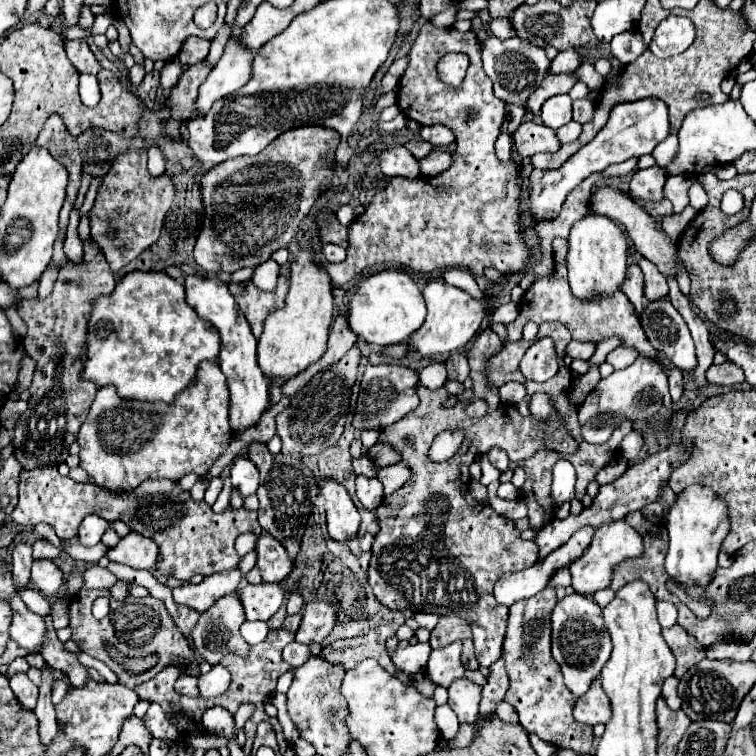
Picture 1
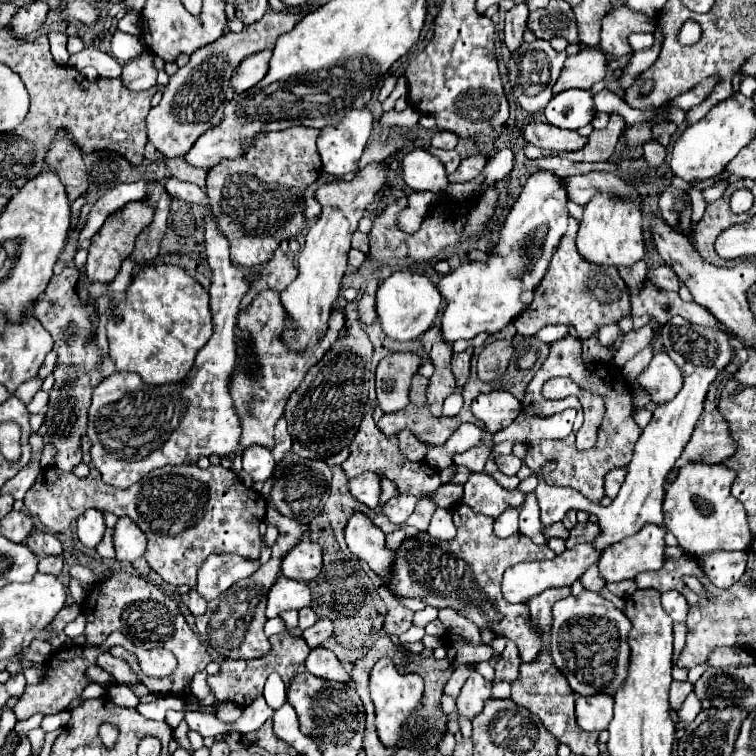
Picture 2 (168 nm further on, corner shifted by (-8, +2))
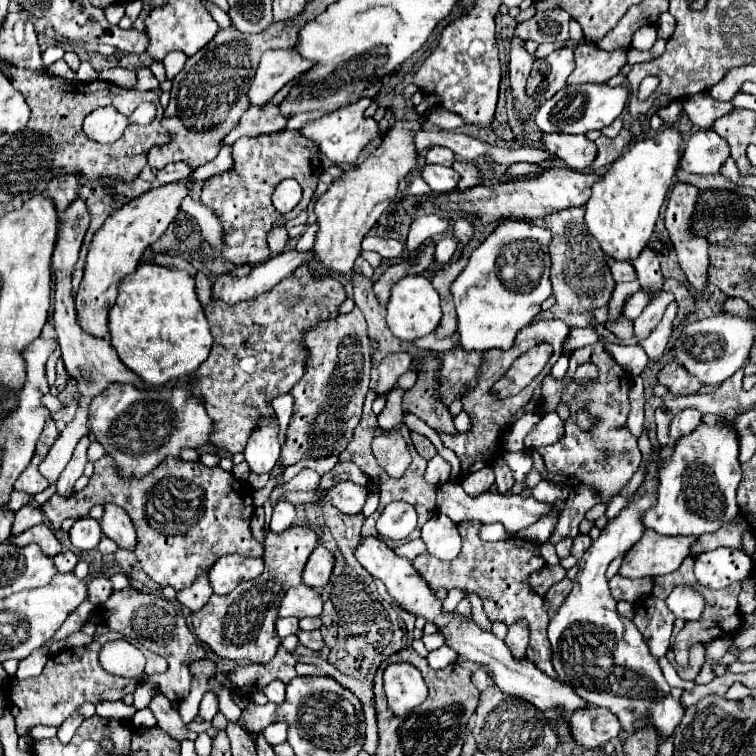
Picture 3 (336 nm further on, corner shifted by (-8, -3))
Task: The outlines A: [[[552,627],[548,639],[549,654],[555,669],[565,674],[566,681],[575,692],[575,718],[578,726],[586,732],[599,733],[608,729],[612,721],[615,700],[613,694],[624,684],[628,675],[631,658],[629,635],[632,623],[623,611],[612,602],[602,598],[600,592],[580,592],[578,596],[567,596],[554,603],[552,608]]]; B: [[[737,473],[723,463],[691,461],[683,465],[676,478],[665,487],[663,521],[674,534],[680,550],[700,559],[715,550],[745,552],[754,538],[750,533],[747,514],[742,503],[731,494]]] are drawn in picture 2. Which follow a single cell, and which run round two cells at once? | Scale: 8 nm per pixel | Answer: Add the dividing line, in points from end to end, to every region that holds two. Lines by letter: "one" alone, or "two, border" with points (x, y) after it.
A: two, border (575, 695), (608, 693), (612, 696)
B: one

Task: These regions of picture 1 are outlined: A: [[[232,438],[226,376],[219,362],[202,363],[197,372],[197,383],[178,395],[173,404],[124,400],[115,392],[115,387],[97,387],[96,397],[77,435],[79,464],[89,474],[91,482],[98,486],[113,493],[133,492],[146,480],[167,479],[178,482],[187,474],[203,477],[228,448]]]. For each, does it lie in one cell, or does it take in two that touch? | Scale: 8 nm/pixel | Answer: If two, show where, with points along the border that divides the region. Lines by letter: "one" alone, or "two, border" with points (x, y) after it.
A: one

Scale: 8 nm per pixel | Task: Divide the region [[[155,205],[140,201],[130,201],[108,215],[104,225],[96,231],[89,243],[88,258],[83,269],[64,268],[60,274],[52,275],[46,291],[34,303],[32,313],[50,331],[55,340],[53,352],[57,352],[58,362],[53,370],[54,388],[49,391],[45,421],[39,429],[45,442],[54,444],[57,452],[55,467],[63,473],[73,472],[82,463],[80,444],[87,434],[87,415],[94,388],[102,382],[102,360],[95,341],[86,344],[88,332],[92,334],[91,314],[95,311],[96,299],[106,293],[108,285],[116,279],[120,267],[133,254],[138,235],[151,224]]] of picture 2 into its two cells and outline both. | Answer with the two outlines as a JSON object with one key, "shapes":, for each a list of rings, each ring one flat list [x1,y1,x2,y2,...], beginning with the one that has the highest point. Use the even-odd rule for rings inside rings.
{"shapes":[[[143,199,127,202,125,206,115,210,115,213,109,214,104,225,92,236,91,243,87,247,88,261,83,267,87,281,110,285,119,274,123,262,133,254,138,235,151,224,154,214,155,205,147,203]],[[64,268,60,274,52,275,46,291,34,303,32,313,50,331,55,340,53,352,57,352,58,362,53,370,54,388,49,391,45,421,39,429,45,442,54,444,57,452,55,467,63,473,73,472,82,463,80,444,87,434,87,415,94,388,102,382,102,360,95,341,86,344,88,332,92,334,91,314,95,311,96,299,106,293,108,285,91,283,83,269]]]}

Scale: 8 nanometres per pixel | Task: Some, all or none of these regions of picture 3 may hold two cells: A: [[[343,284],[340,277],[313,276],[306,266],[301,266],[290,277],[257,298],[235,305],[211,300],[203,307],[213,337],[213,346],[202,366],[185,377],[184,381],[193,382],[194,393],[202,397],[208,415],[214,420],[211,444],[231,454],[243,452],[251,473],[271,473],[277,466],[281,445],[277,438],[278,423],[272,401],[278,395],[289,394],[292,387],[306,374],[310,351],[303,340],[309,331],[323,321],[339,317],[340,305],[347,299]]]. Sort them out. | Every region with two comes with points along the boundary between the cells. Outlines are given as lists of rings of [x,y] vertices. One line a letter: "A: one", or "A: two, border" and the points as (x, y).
A: two, border (275, 419), (264, 419), (249, 435), (243, 451)

